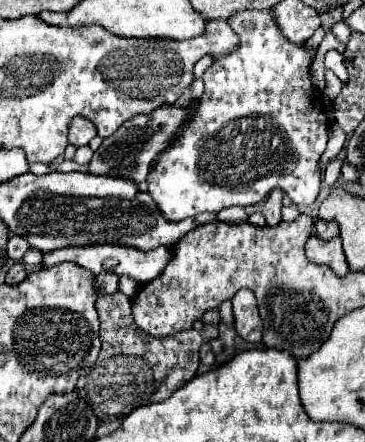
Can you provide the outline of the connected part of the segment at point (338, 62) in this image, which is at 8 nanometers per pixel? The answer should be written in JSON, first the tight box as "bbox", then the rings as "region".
{"bbox":[326,51,348,81],"region":[[[328,51],[326,53],[326,69],[334,71],[340,81],[346,81],[348,79],[348,71],[344,67],[344,57],[338,51]]]}

